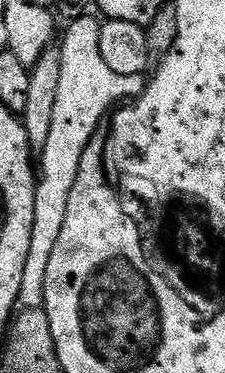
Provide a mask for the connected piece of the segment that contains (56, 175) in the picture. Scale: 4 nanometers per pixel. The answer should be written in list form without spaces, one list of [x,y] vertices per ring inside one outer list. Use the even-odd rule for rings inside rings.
[[[94,16],[75,18],[69,23],[60,49],[60,89],[56,96],[56,109],[52,115],[52,132],[48,132],[48,144],[40,151],[40,173],[34,188],[34,223],[32,244],[28,248],[28,260],[24,260],[24,284],[20,284],[19,303],[28,310],[41,310],[44,300],[44,276],[48,272],[48,260],[56,249],[60,228],[64,228],[64,212],[68,212],[68,195],[76,184],[76,172],[80,172],[80,156],[92,140],[92,132],[103,125],[110,106],[117,107],[121,98],[133,100],[146,91],[147,79],[141,74],[120,76],[104,64],[100,56],[100,22]]]

